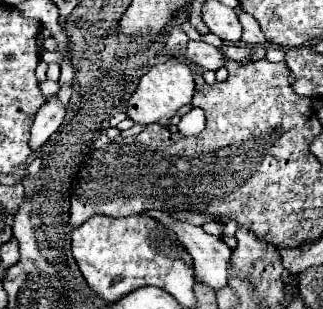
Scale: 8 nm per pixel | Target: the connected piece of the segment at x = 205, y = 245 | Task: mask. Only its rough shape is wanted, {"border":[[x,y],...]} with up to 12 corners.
{"border":[[170,214],[172,228],[192,254],[198,282],[220,290],[228,284],[228,250],[222,238]]}

